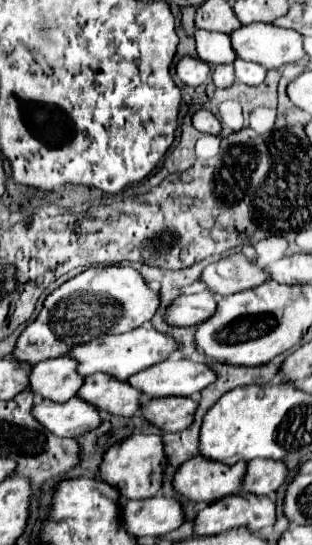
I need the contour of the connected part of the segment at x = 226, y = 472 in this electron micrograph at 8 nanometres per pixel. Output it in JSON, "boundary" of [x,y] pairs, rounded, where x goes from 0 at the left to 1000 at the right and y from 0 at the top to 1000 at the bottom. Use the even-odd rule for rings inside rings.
{"boundary":[[[625,837],[580,851],[554,877],[554,892],[574,906],[619,921],[689,921],[715,910],[760,906],[779,888],[779,870],[792,866],[792,848],[715,851],[696,844],[663,844],[657,837]]]}

